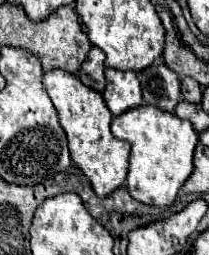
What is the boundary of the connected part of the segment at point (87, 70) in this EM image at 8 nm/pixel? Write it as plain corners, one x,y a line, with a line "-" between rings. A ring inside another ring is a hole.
92,47
88,59
82,63
82,67
78,71
80,81
84,85
100,91
100,93
104,91
104,85
106,85
106,79
104,79
104,69
106,69
104,67
104,59
106,59
104,51
98,49
98,47

